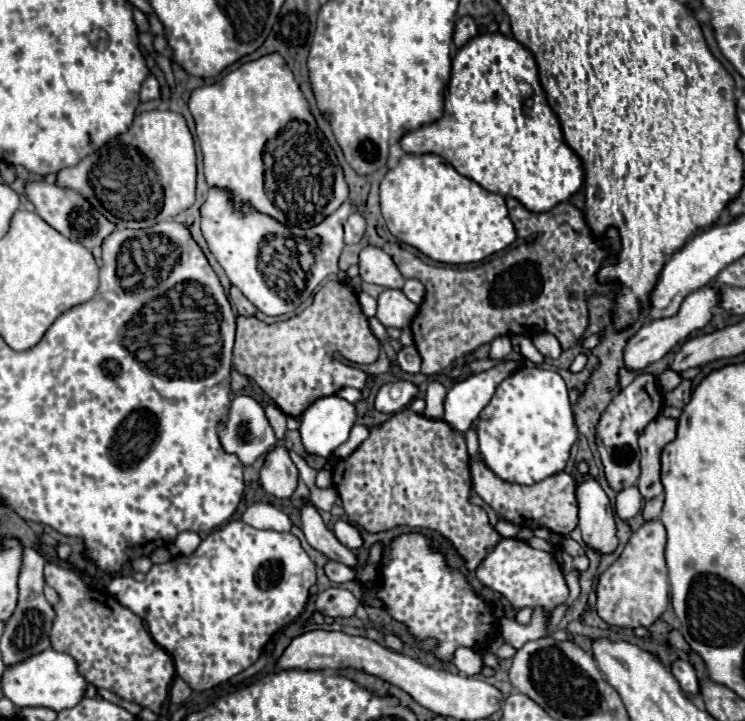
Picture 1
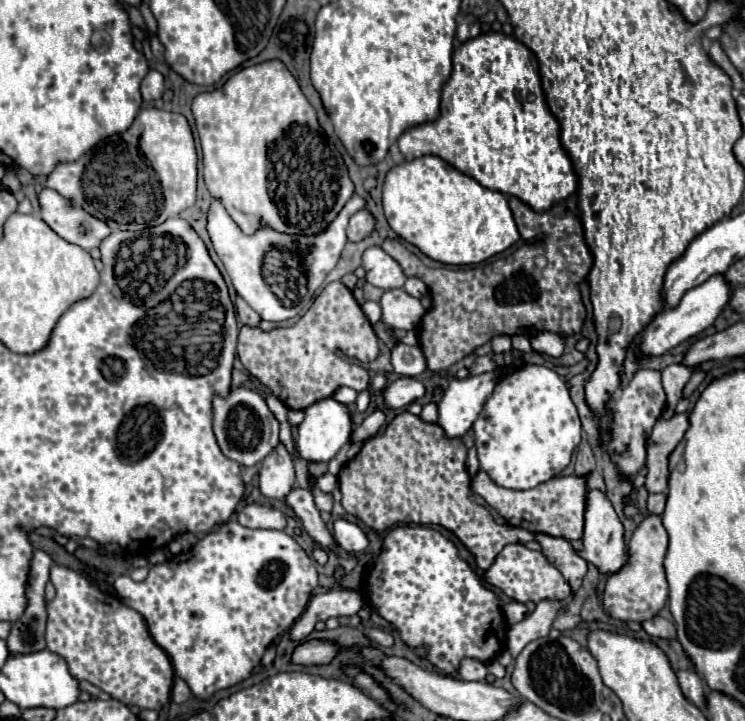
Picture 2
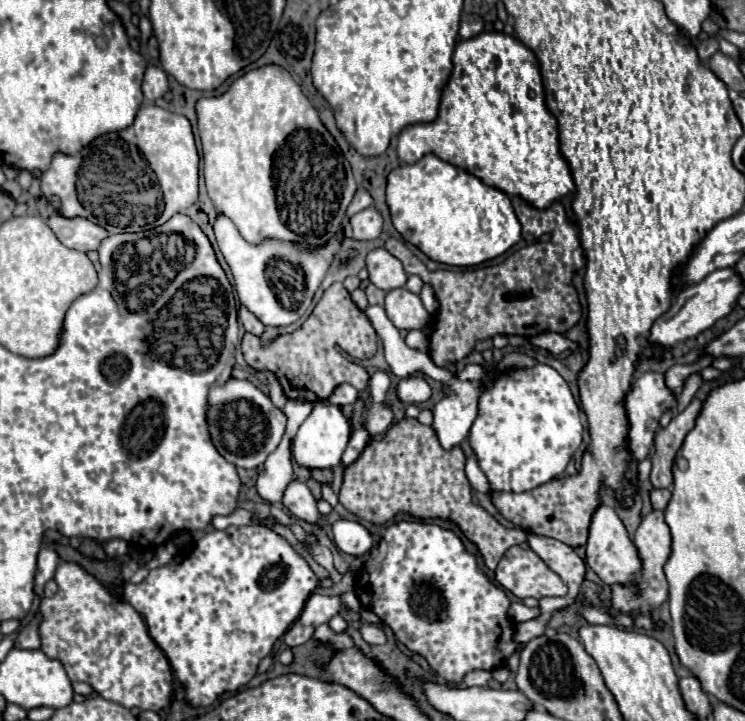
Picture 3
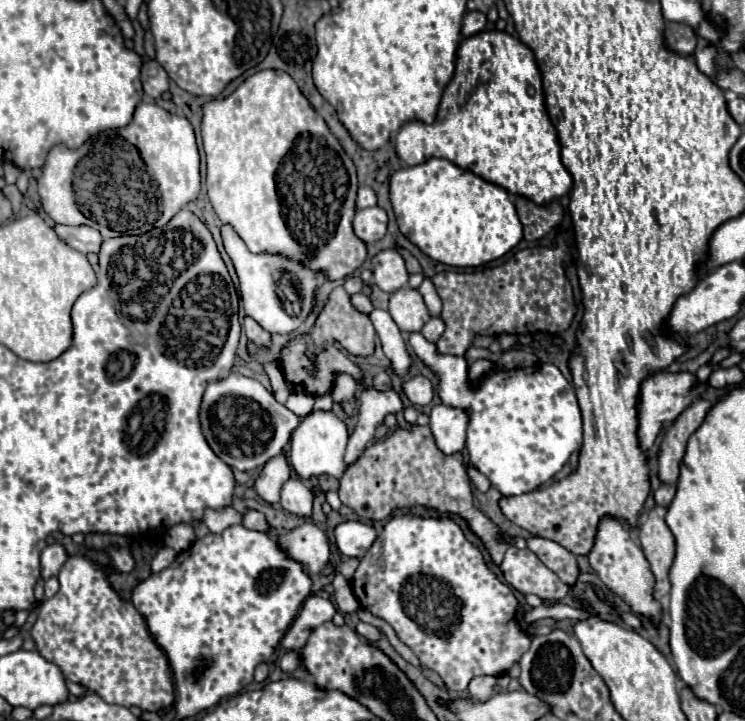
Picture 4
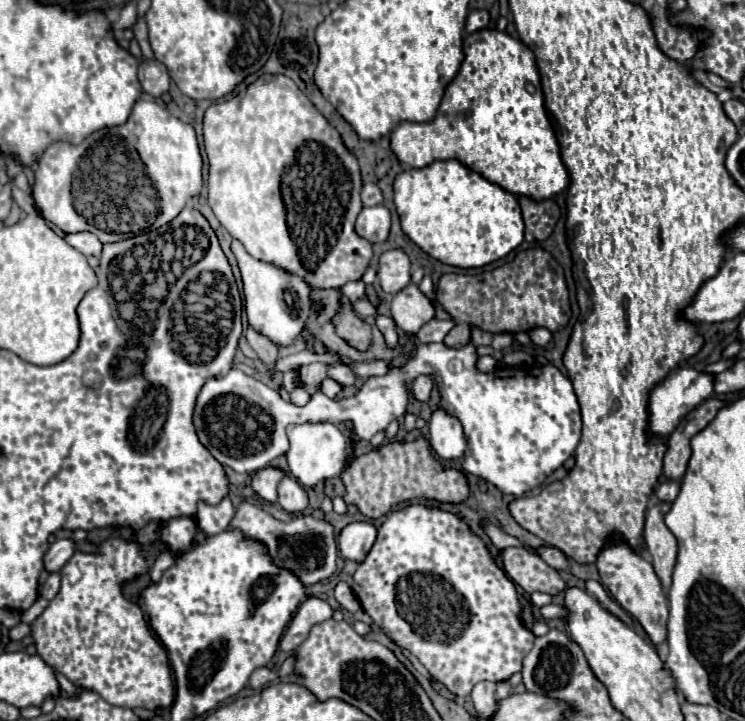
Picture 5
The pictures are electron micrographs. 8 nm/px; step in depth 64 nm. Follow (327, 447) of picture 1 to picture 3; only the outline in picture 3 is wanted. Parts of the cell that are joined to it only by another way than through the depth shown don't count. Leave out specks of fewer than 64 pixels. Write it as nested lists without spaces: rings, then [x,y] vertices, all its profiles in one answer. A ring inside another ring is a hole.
[[[320,400],[320,402],[314,402],[310,416],[298,428],[298,432],[292,440],[292,454],[294,454],[296,462],[304,468],[330,468],[334,472],[334,484],[338,490],[340,482],[342,482],[342,470],[344,470],[342,452],[344,452],[348,440],[350,440],[350,422],[344,416],[344,412],[340,410],[340,406],[336,406],[328,400]]]

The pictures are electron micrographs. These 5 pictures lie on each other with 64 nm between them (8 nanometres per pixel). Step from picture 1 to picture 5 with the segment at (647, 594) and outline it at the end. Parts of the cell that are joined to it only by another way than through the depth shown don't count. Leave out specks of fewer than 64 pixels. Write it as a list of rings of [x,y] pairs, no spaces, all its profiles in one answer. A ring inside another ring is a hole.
[[[656,502],[650,506],[644,522],[642,538],[646,542],[646,550],[650,554],[652,566],[656,570],[656,576],[660,578],[660,584],[664,590],[670,588],[672,568],[676,562],[676,538],[664,524],[664,516],[670,510],[668,502]]]

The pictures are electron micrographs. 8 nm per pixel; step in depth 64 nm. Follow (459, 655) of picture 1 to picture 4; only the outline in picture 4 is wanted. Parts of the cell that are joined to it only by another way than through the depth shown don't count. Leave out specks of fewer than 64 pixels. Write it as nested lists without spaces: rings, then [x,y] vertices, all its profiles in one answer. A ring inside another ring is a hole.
[[[474,676],[468,684],[468,692],[474,698],[488,698],[488,694],[494,694],[494,684],[496,684],[494,676]]]

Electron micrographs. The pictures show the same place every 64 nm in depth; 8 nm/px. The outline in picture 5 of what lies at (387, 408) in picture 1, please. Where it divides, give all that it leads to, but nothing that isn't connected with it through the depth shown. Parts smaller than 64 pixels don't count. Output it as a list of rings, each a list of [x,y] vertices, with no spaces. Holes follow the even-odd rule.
[[[418,376],[412,382],[412,394],[418,402],[428,402],[430,400],[430,392],[432,392],[432,378],[430,376]]]

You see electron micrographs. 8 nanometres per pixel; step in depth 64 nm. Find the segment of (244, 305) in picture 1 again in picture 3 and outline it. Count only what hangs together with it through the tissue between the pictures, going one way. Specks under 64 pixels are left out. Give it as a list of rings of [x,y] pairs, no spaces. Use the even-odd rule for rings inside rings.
[[[240,306],[240,310],[238,310],[238,320],[242,322],[242,326],[244,326],[248,332],[252,332],[252,334],[256,334],[256,336],[260,336],[260,334],[264,332],[264,324],[262,324],[246,306]]]

